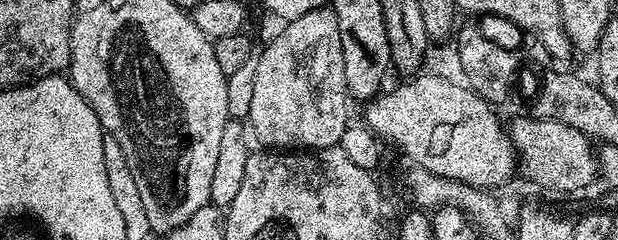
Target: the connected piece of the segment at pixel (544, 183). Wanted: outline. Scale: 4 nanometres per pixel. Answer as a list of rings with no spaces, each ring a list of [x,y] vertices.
[[[535,116],[516,118],[510,122],[512,147],[516,149],[518,170],[525,174],[540,190],[549,190],[552,194],[576,194],[584,190],[598,178],[598,154],[594,149],[593,139],[587,138],[578,128],[570,128],[570,124],[558,124],[558,120],[546,120]]]

